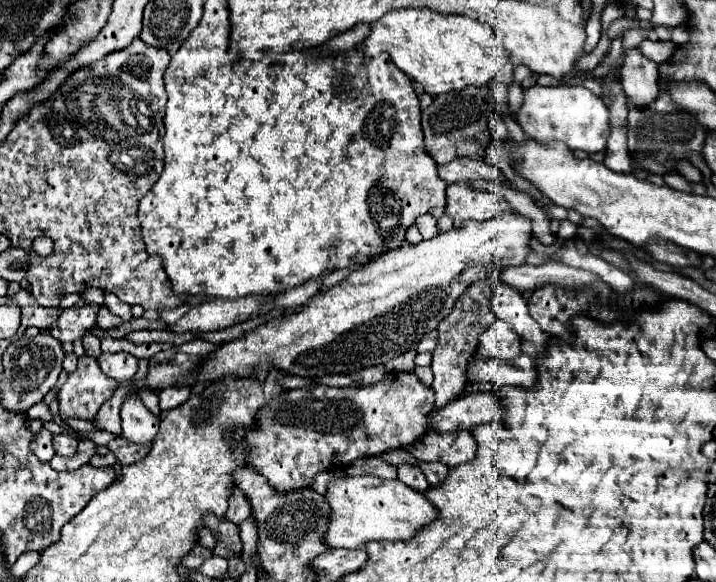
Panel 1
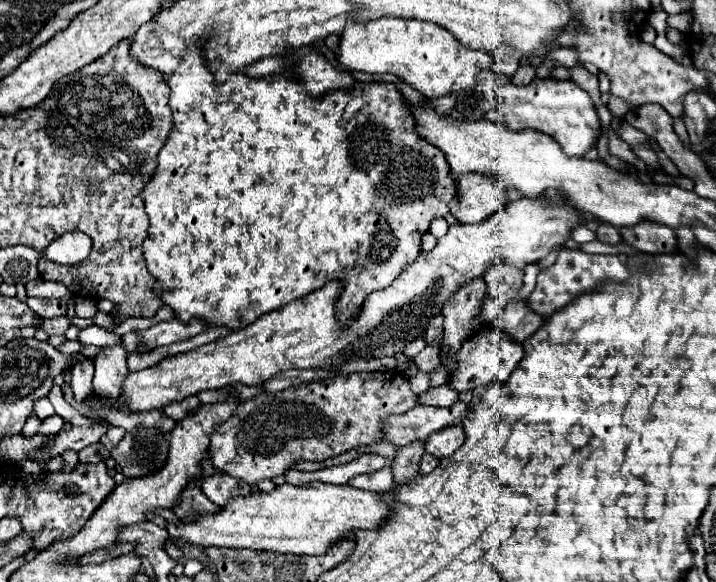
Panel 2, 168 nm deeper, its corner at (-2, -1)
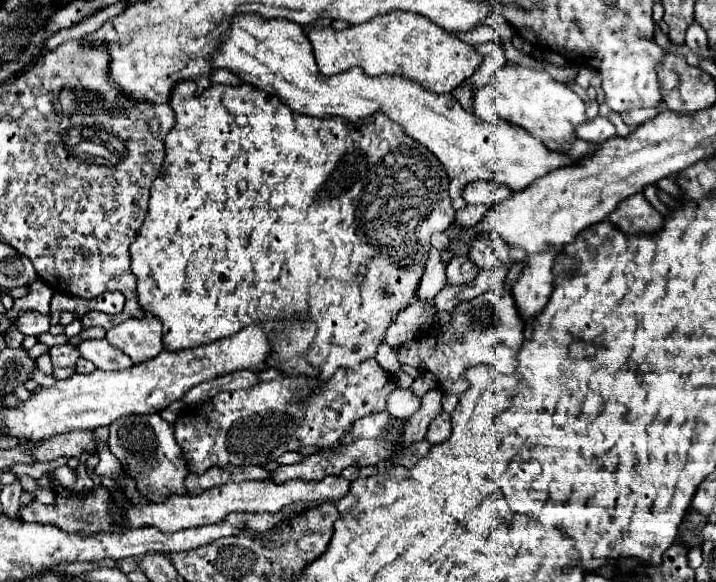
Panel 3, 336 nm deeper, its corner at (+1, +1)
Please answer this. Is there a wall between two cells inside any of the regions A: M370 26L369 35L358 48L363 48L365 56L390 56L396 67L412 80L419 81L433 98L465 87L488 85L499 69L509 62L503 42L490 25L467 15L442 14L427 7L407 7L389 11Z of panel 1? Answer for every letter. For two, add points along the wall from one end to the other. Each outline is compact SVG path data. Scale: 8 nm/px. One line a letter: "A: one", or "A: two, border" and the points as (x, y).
A: one

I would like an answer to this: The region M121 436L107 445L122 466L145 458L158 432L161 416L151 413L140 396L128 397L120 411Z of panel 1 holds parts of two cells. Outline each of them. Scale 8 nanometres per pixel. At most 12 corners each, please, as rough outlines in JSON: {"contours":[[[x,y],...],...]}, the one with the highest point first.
{"contours":[[[140,396],[120,411],[121,437],[152,444],[161,416]],[[121,436],[107,445],[122,466],[145,458],[151,445],[136,445]]]}

